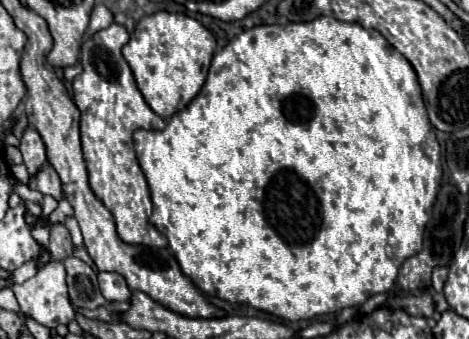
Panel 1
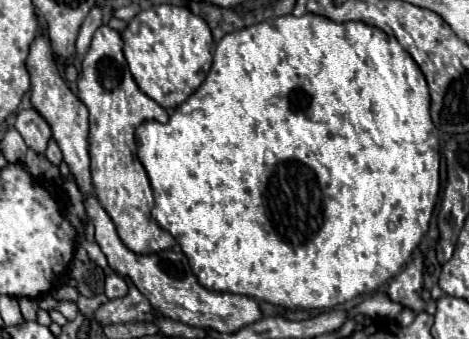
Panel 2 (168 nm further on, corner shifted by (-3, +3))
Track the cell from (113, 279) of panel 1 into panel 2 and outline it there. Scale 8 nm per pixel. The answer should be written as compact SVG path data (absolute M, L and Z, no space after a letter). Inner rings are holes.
M117 273L107 275L107 279L105 279L105 295L109 299L117 299L117 297L127 295L127 283Z

